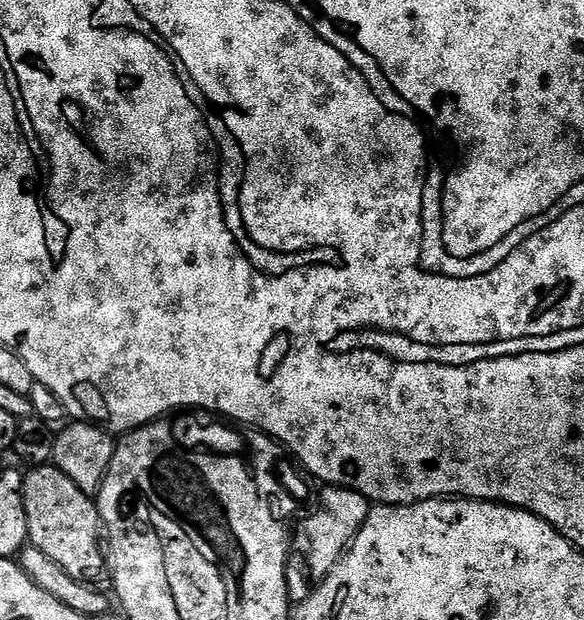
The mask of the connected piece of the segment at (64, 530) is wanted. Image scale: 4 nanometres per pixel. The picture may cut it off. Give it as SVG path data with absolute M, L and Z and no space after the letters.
M36 466L25 475L24 478L24 497L26 498L26 522L28 523L28 539L31 547L42 550L70 578L83 580L85 582L96 582L100 575L106 572L106 552L100 549L100 532L102 536L102 521L100 509L97 501L93 497L87 496L78 486L74 486L72 477L67 472L58 470L55 466Z

